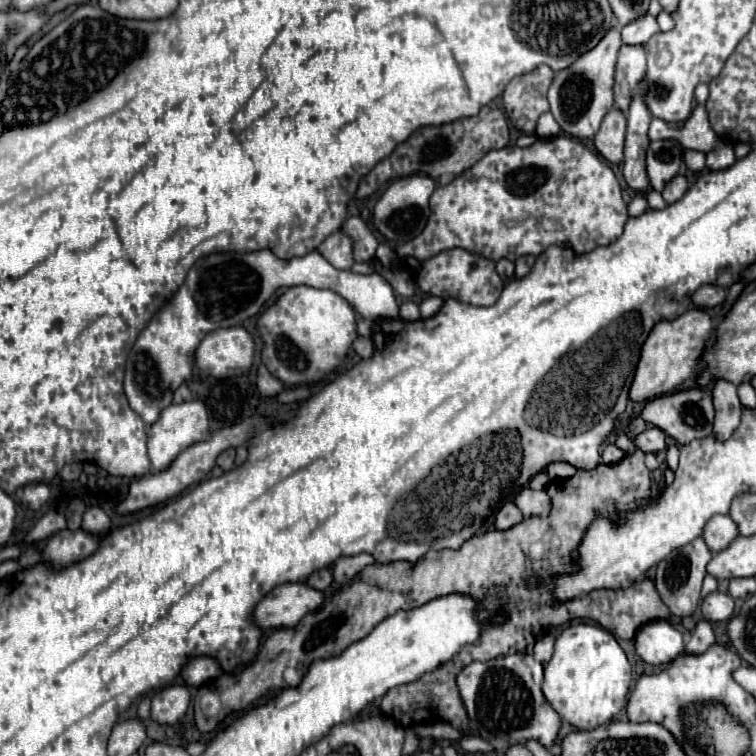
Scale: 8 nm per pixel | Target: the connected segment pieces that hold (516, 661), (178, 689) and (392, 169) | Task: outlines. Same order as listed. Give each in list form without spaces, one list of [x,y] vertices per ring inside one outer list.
[[[529,654],[497,656],[489,662],[473,662],[457,676],[457,686],[475,734],[489,742],[507,744],[537,740],[543,746],[551,746],[555,742],[561,718],[533,680],[533,662]]]
[[[173,684],[163,688],[153,696],[151,718],[159,724],[175,724],[189,706],[189,690],[183,684]]]
[[[483,106],[477,116],[459,118],[455,122],[439,124],[439,126],[423,126],[415,130],[405,142],[401,142],[389,158],[383,158],[361,182],[357,188],[357,198],[367,198],[375,192],[381,192],[387,182],[399,176],[423,174],[433,178],[437,184],[449,184],[455,176],[471,168],[477,160],[481,160],[489,150],[505,148],[509,144],[509,126],[507,118],[499,108]]]

